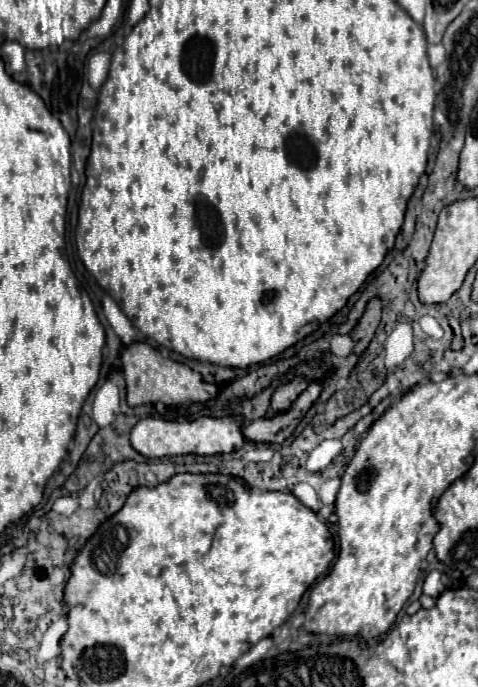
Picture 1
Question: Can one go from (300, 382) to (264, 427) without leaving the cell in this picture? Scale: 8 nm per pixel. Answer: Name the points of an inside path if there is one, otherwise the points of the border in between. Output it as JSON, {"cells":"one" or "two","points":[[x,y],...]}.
{"cells":"two","points":[[270,413],[280,414],[291,411],[295,400],[297,400],[299,394],[302,394],[307,389],[310,382]]}

